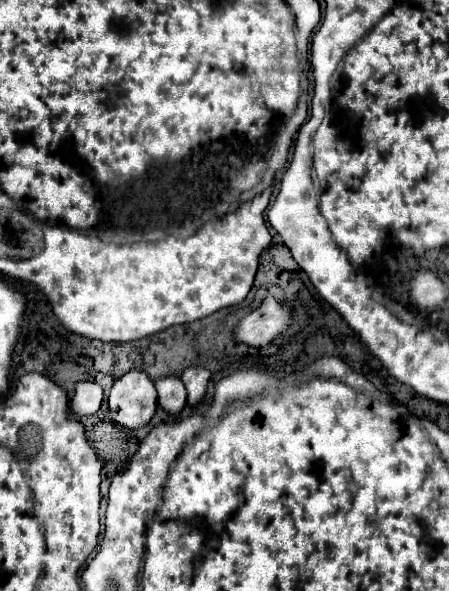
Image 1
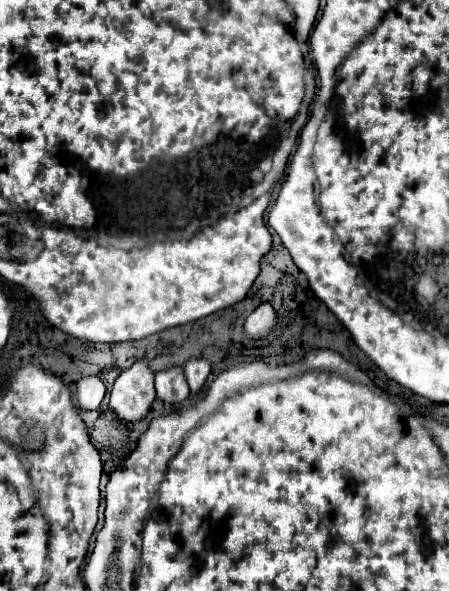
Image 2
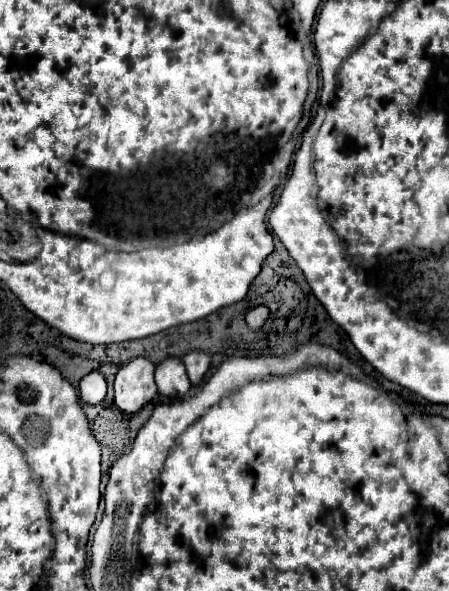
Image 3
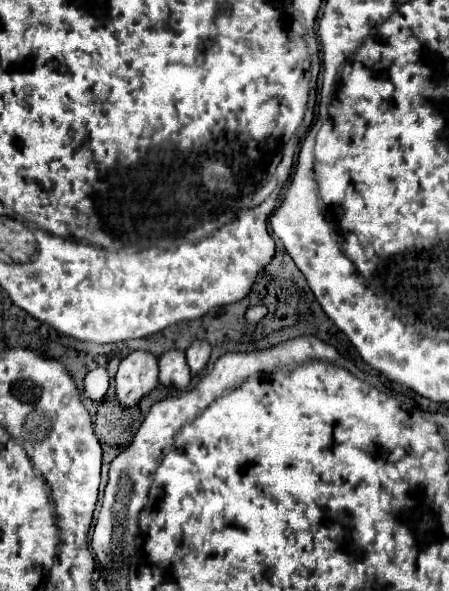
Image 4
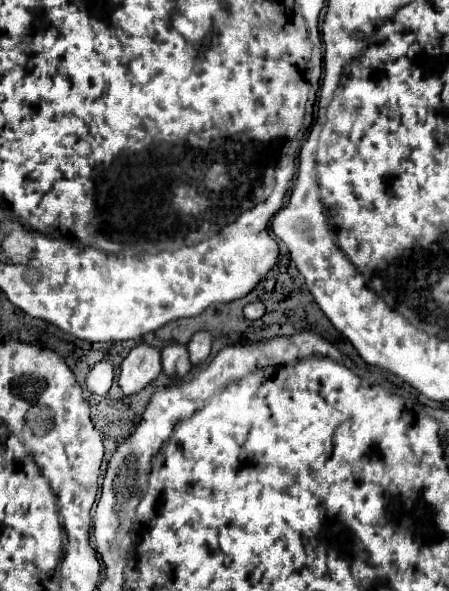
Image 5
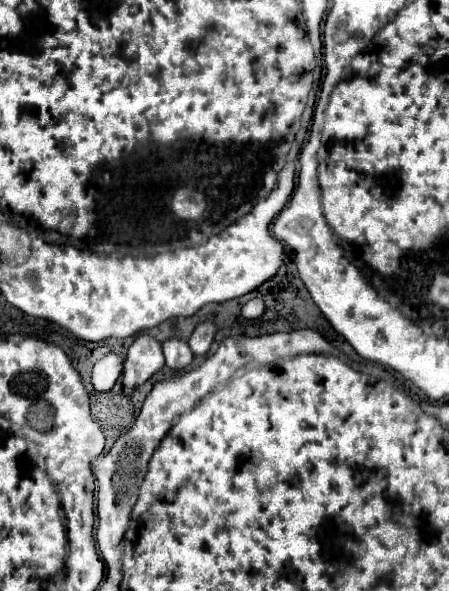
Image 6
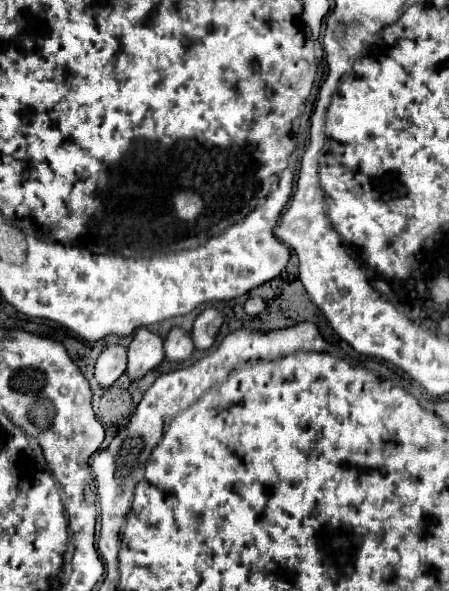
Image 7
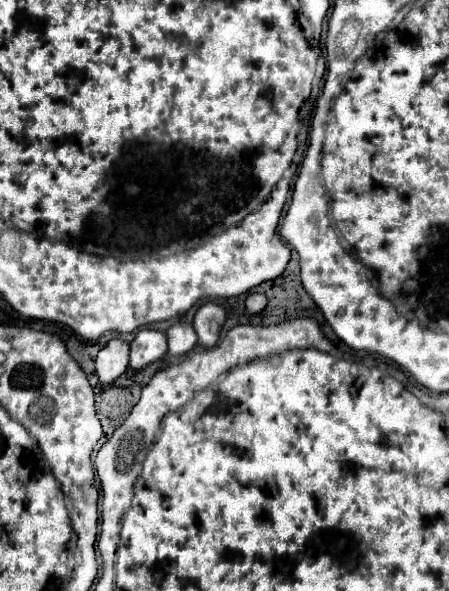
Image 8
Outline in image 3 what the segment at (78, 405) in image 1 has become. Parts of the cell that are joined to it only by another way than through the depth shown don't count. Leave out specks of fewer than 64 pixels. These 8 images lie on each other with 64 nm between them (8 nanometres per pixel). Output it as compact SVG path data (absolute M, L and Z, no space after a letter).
M98 370L86 374L80 380L80 398L82 398L82 402L94 406L94 404L100 404L104 400L104 396L106 396L106 380Z

